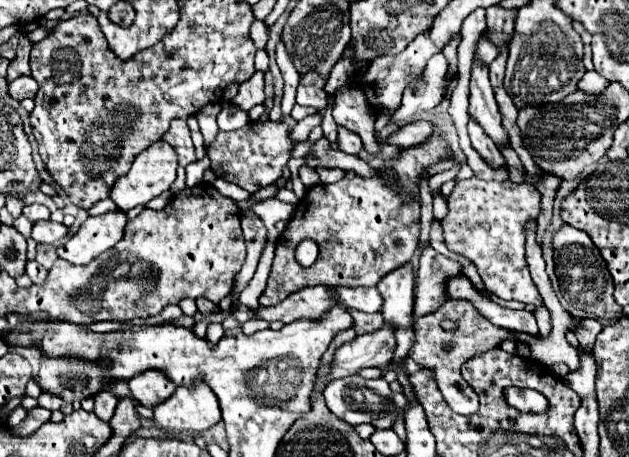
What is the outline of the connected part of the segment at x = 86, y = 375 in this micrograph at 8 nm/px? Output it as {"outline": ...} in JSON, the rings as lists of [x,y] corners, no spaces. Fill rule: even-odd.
{"outline":[[[43,356],[43,364],[41,364],[41,370],[39,370],[39,384],[43,388],[43,394],[37,398],[37,404],[47,408],[47,410],[61,410],[63,414],[71,414],[73,412],[73,406],[69,402],[75,402],[75,400],[83,400],[87,396],[93,396],[97,394],[103,386],[107,386],[109,382],[101,376],[99,372],[99,366],[91,364],[91,362],[71,362],[71,358],[59,358],[59,360],[53,360],[53,358],[45,358]]]}

